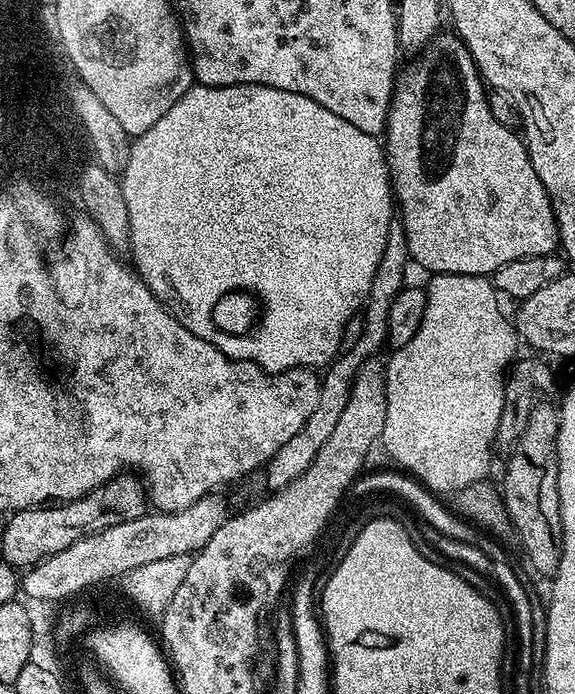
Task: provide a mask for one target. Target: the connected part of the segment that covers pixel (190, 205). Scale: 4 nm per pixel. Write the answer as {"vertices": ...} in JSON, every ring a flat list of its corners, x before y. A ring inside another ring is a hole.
{"vertices":[[196,82,193,83,186,94,182,94,182,98,178,98,178,102,174,102,174,106,170,106,170,110,166,110,166,114,162,114,162,118,158,118,158,122,154,122,154,126,150,126,150,130,146,130,142,135,135,137,131,141,129,162,127,162,126,168,119,177,119,182,122,198,126,198,126,214,130,214,129,243,130,253,132,252,136,262,136,264,134,263,135,271,147,288,158,297,160,303,171,312,175,320,186,330,190,330,190,334,210,342,215,348,222,350,222,354,226,354,232,360,249,360,254,362,266,373,285,372,291,368,320,370,325,366,331,365,344,343,344,328,350,322,350,318,363,309,368,299,370,282,374,282,374,270,378,270,378,258,382,258,382,250,386,250,386,234,394,219,394,193,392,191,392,178,388,174,388,157,385,145,377,137,358,130,358,126,350,126,350,122,346,122,346,118,338,118,338,114,330,114,330,110,326,110,326,106,318,106,318,102,314,102,302,94,294,94,290,90,278,90,277,88,262,86,261,84,235,84,234,86,215,88,214,86,206,86],[232,290,257,292,261,296,264,302,264,317,261,318,260,325,257,328,255,302,244,292,232,292,229,296,224,296]]}

